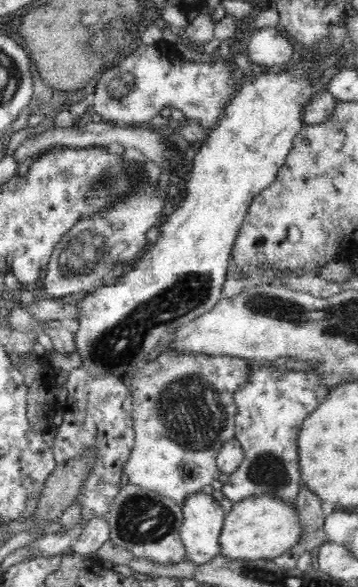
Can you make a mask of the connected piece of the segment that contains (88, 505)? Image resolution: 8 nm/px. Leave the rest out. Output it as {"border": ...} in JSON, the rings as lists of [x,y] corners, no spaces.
{"border":[[[82,366],[69,372],[64,418],[56,432],[55,443],[50,448],[54,451],[58,463],[65,463],[94,445],[98,460],[88,482],[82,486],[80,494],[76,496],[76,499],[82,503],[82,520],[78,522],[80,526],[68,529],[66,534],[42,535],[38,540],[30,542],[26,545],[28,560],[36,556],[56,556],[70,549],[74,540],[78,540],[83,526],[92,515],[108,514],[112,499],[124,485],[123,471],[134,448],[135,430],[131,415],[124,410],[124,400],[126,400],[129,387],[122,380],[123,376],[118,375],[94,375],[92,371]]]}

